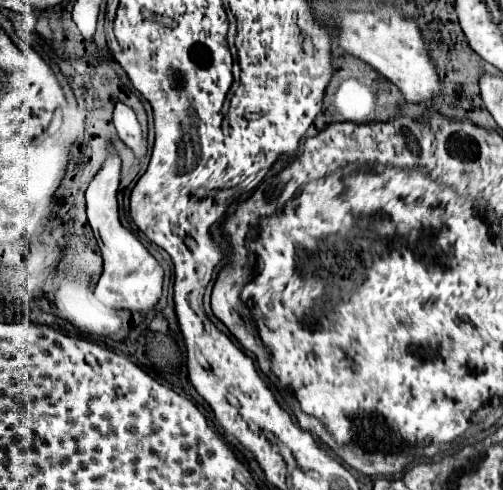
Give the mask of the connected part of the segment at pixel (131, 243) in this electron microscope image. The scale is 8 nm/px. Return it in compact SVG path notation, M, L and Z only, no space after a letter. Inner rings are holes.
M116 152L108 156L100 172L90 182L86 196L88 196L88 224L94 230L96 242L100 246L100 254L104 258L104 270L96 282L94 296L116 310L130 310L130 312L148 312L156 306L162 294L162 278L164 270L154 260L154 256L140 244L140 240L126 230L118 220L118 184L120 184L120 158Z

